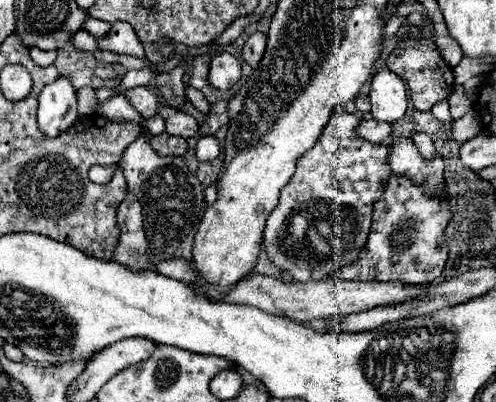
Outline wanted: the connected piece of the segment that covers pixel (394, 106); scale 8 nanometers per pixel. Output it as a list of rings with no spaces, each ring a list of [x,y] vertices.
[[[386,67],[380,69],[372,79],[370,103],[372,103],[374,119],[386,123],[394,123],[402,119],[408,107],[404,81],[396,73],[388,71]]]

